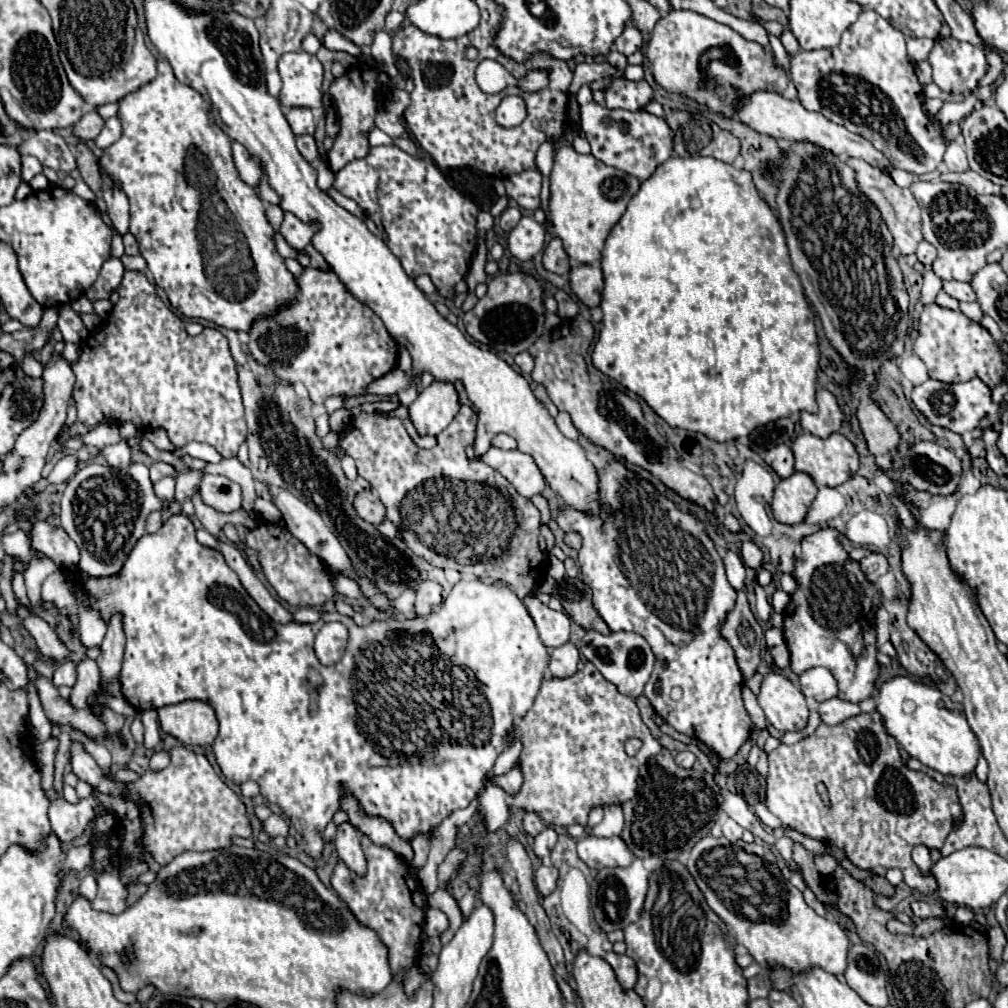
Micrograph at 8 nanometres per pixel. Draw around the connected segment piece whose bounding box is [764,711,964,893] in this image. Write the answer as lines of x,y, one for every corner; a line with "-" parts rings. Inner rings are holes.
860,713
856,717
846,719
840,725
824,725
806,739
802,739
796,745
780,745
776,751
768,755
770,765
770,779
766,779
766,807
770,813
774,813
784,825
794,827
796,831
814,837
818,841
828,839
828,827
830,827
830,839
828,843
836,845
846,853
846,857
864,871
870,871
874,875
886,875
888,869
896,867
904,873
904,883
910,889
916,889
920,893
932,893
936,891
936,881
932,877
922,877
916,863
910,857
910,851
914,845
922,843
928,849
936,847
940,849
948,837
950,831
962,825
962,805
958,803
958,791
950,785
942,785
928,777
926,773
918,773
908,769
898,753
898,743
884,731
882,717
874,713
-
818,783
824,783
828,789
828,805
822,801
818,793

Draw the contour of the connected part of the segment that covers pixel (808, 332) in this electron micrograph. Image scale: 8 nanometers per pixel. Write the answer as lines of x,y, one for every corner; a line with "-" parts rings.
710,156
670,157
666,163
662,163
662,167
658,167
658,171
654,171
650,179
642,181
638,193
630,199
626,213
614,225
606,239
600,265
604,273
604,291
600,303
602,329
592,351
592,365
600,373
618,381
628,391
642,397
652,407
652,411
660,415
670,427
696,431
716,443
726,443
734,441
736,437
746,437
756,427
762,427
770,421
790,417
790,413
794,411
818,411
814,393
820,353
814,329
814,315
804,297
804,289
800,287
800,279
792,269
782,227
766,201
756,193
752,175
748,171
736,169

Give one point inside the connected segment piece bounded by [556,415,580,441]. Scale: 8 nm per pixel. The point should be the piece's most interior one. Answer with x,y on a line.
564,424

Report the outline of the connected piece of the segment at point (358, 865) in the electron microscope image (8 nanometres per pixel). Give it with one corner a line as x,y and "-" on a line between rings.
344,823
338,827
338,835
334,839
338,857
346,863
346,867
350,867
354,873
364,875
366,873
366,859
360,847
360,831
354,829
350,823

